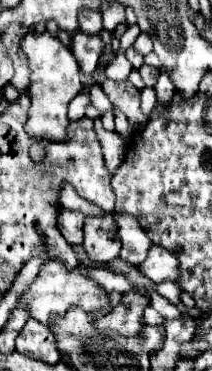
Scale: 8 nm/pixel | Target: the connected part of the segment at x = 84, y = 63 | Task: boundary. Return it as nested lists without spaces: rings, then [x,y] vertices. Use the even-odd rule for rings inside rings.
[[[77,30],[71,36],[71,52],[79,62],[79,70],[87,76],[93,74],[93,70],[97,68],[101,50],[103,50],[103,42],[99,36],[87,36],[81,30]]]

